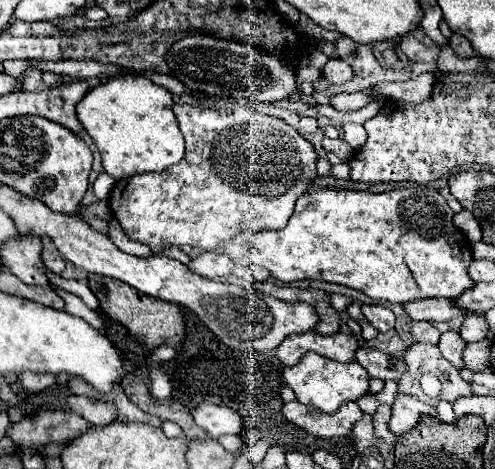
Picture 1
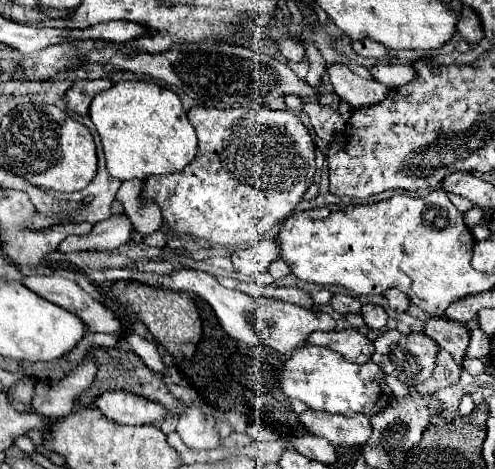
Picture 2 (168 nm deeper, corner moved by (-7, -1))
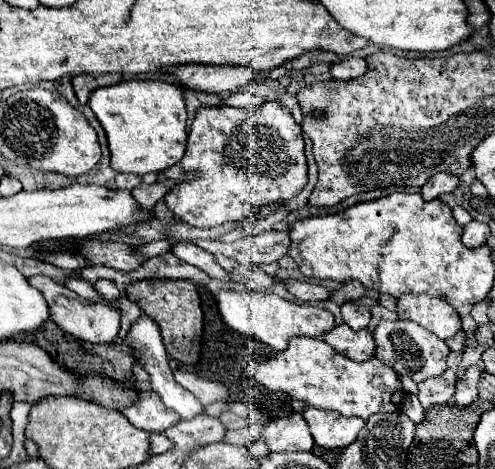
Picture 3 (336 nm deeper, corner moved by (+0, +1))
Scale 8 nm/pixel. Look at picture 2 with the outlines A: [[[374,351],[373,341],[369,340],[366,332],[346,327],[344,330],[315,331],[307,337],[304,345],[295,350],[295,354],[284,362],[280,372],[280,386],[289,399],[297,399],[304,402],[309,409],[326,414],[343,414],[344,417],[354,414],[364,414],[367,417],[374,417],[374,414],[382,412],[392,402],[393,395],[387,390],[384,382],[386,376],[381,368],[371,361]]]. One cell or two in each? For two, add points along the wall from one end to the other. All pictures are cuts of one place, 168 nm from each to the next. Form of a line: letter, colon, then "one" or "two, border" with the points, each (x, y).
A: two, border (304, 345), (310, 343), (328, 347), (353, 363), (360, 364), (370, 361)

